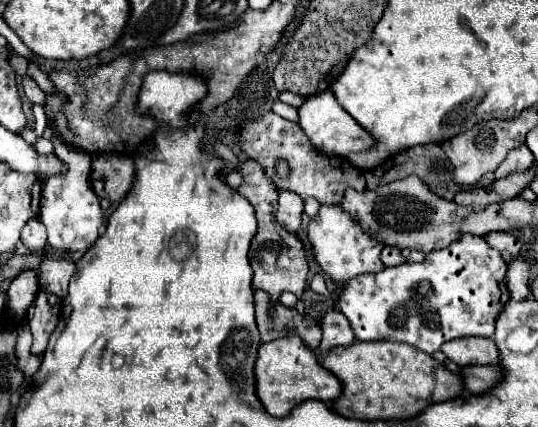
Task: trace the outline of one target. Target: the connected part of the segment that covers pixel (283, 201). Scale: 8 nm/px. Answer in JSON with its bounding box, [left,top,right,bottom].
[277,191,303,233]

